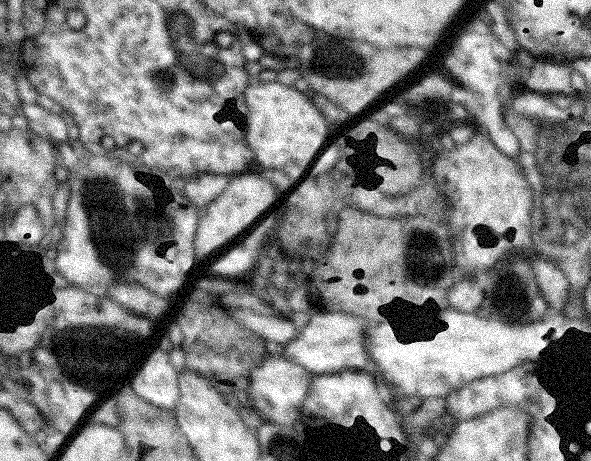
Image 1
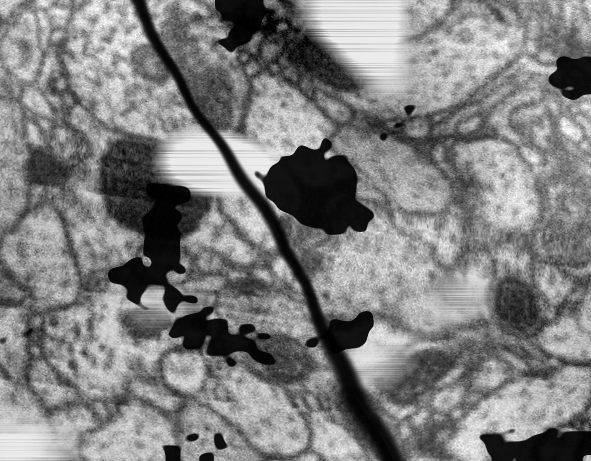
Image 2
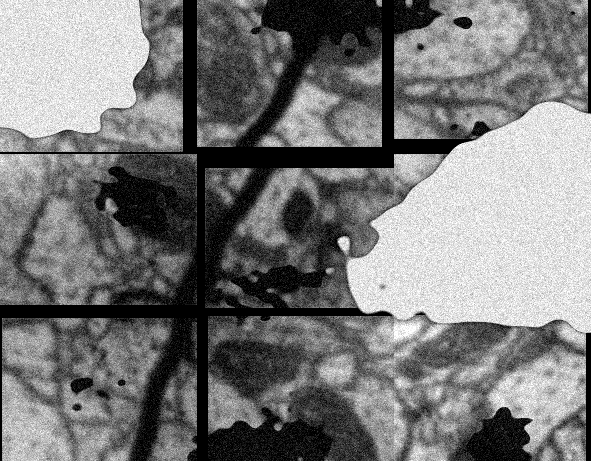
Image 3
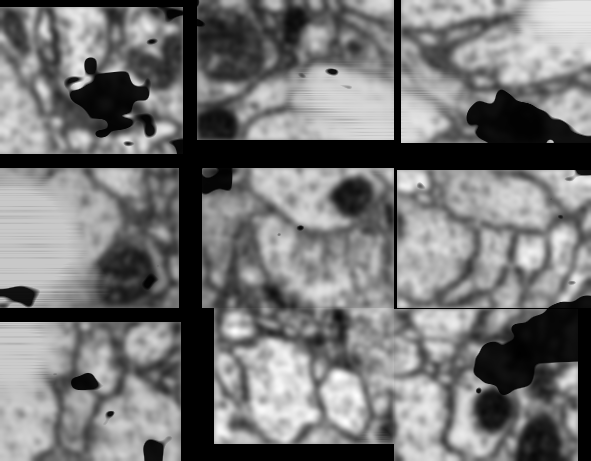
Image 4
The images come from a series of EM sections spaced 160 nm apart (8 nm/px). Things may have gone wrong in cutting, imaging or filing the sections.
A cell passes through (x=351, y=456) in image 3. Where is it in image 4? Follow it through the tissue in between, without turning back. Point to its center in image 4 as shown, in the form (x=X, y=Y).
(x=411, y=419)

